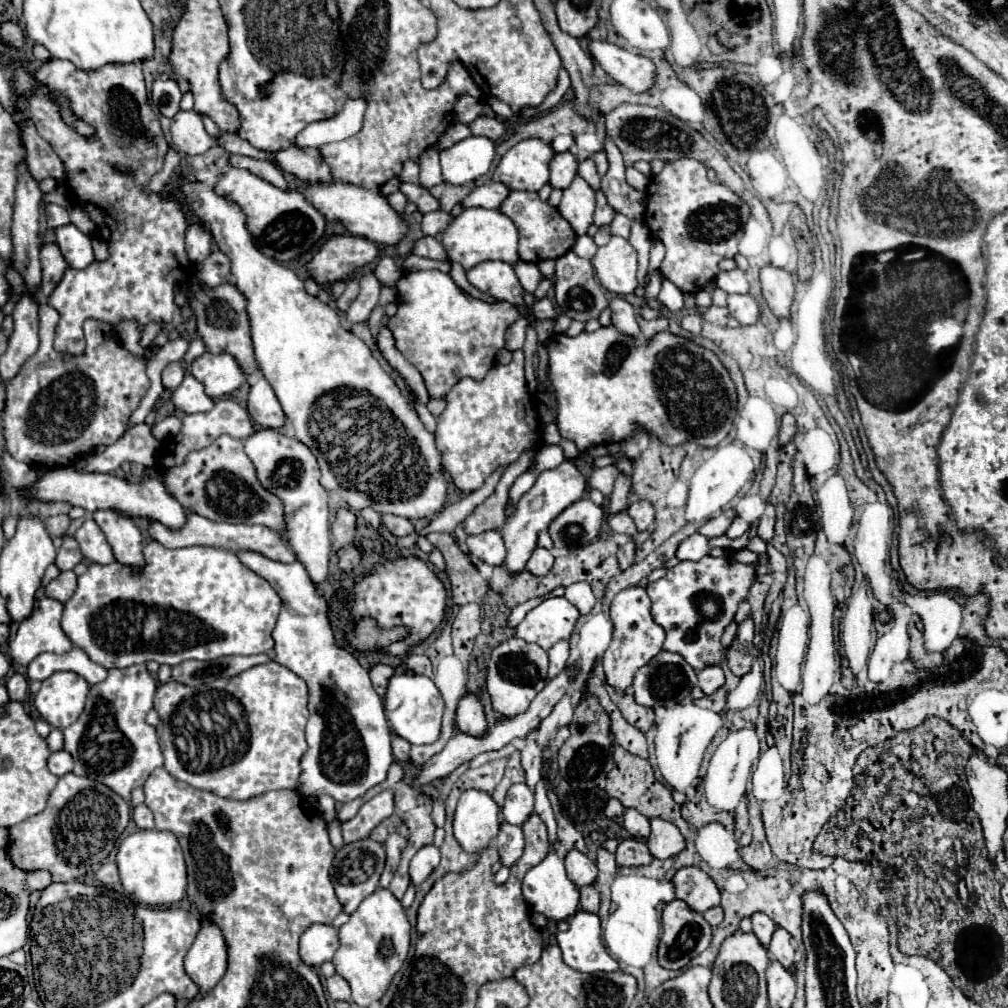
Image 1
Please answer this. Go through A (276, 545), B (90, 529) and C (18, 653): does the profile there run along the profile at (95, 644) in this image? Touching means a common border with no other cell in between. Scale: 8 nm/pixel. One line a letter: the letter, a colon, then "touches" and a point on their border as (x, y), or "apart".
A: touches (193, 545)
B: touches (102, 564)
C: touches (62, 628)

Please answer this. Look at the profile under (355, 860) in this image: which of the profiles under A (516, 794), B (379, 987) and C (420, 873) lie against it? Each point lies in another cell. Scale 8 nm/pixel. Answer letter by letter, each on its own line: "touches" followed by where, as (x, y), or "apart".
A: apart
B: touches (363, 899)
C: apart

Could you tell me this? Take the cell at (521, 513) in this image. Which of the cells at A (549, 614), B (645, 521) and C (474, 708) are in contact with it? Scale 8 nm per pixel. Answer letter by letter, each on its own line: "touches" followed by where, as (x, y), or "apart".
A: apart
B: apart
C: apart

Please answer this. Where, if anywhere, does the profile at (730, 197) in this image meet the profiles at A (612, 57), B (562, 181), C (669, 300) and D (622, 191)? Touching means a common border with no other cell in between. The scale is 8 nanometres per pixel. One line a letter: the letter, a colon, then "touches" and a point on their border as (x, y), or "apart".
A: apart
B: apart
C: touches (674, 285)
D: touches (645, 206)

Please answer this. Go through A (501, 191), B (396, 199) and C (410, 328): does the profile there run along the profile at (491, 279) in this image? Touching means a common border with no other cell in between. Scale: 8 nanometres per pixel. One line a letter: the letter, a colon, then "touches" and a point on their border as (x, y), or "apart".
A: apart
B: apart
C: touches (510, 303)

